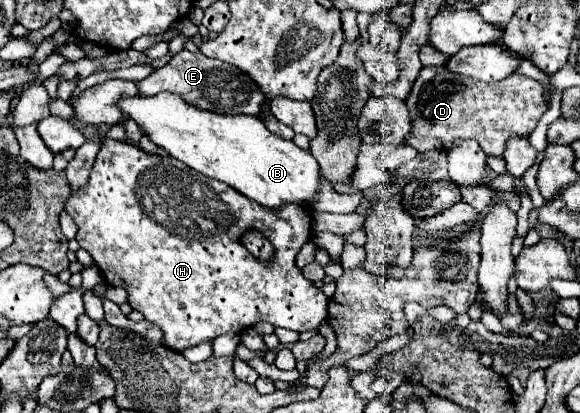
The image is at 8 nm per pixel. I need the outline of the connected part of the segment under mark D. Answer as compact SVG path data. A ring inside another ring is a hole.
M424 66L406 98L412 130L404 142L414 146L418 152L428 152L434 148L448 150L450 144L460 138L476 138L486 154L502 156L510 136L528 136L536 128L538 120L548 110L552 92L552 86L542 86L538 80L518 72L500 82L482 82L458 76L444 66ZM544 88L550 92L548 98L544 98Z

